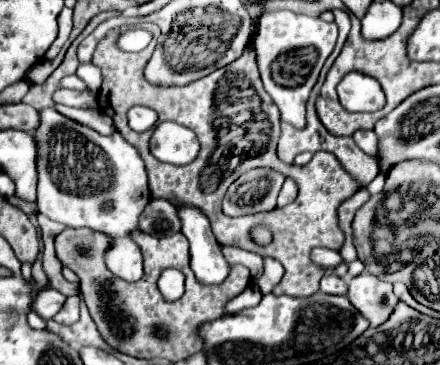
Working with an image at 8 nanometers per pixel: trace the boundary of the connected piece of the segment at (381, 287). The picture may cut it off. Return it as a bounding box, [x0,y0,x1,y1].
[348,272,398,328]

